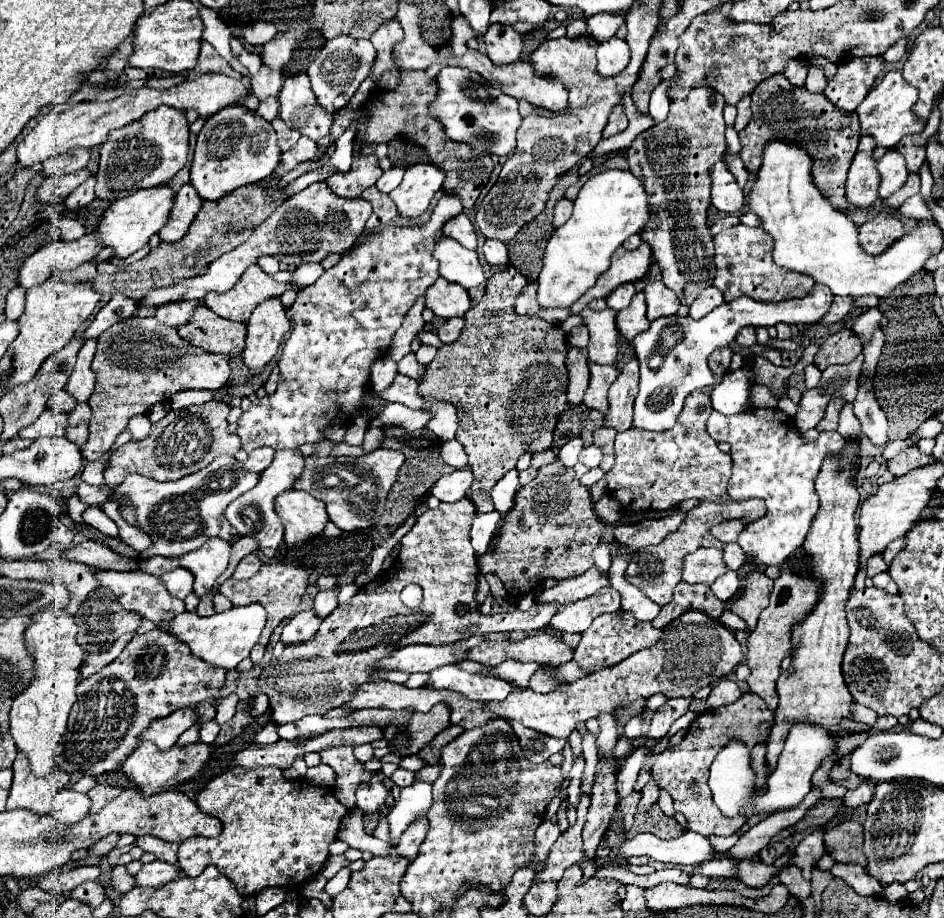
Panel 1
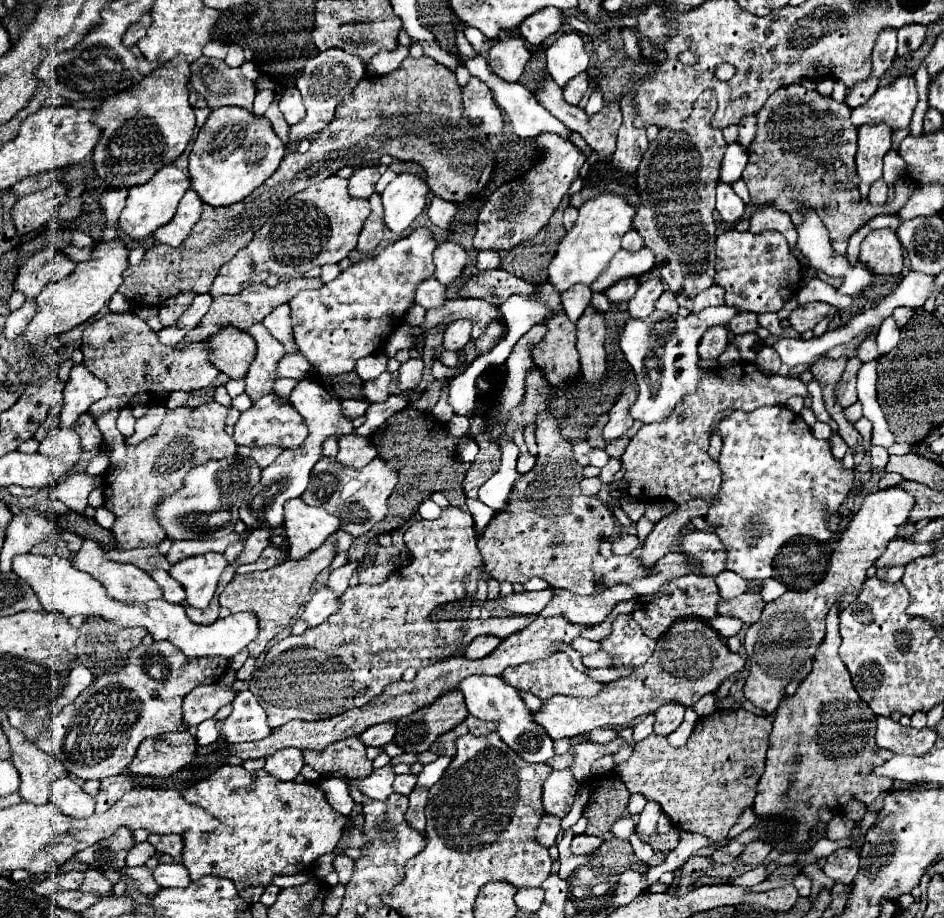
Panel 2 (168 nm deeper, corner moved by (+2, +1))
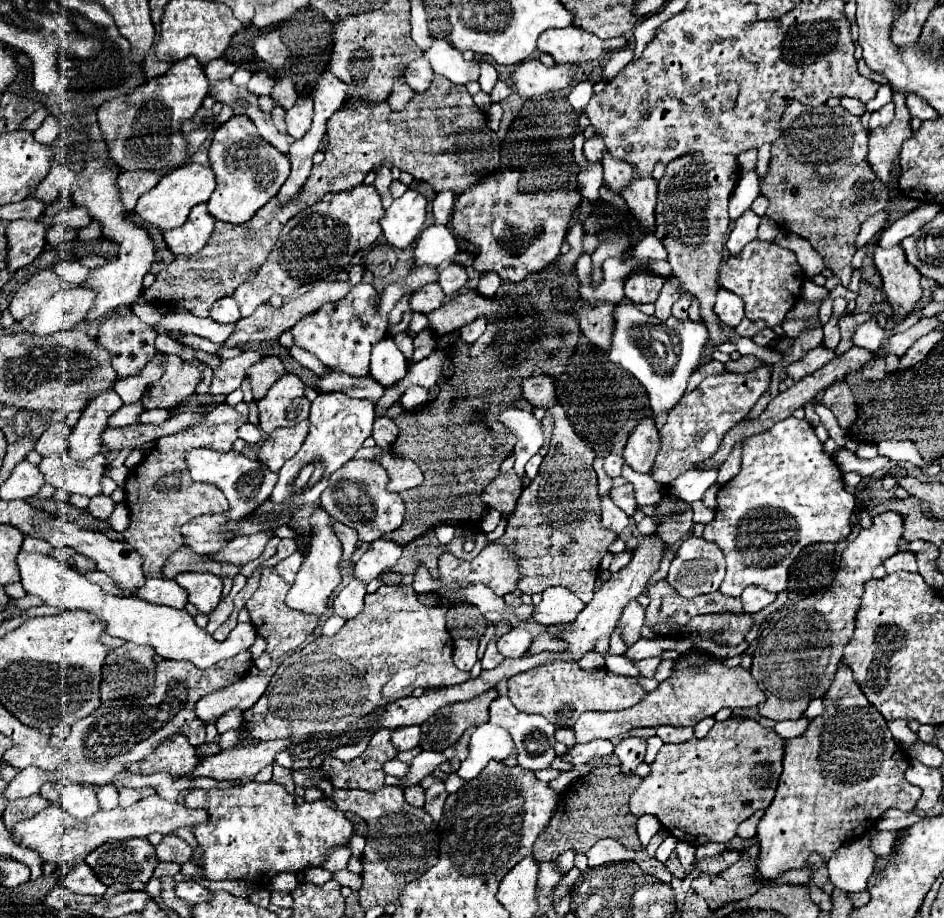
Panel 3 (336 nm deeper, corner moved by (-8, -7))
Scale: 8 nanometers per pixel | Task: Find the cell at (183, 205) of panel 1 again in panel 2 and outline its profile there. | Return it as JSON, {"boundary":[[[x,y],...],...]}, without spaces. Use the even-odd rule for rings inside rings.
{"boundary":[[[187,190],[187,194],[181,198],[177,214],[173,216],[173,220],[161,228],[157,228],[153,232],[153,236],[167,246],[179,246],[191,232],[191,228],[195,226],[195,222],[201,216],[201,198],[197,196],[195,190]]]}

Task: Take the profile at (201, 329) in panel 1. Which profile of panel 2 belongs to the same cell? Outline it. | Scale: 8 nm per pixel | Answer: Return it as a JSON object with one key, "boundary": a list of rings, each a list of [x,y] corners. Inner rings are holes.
{"boundary":[[[223,328],[219,330],[213,340],[207,340],[211,346],[211,362],[217,366],[223,374],[227,374],[233,380],[243,380],[245,372],[249,370],[249,364],[253,362],[253,356],[257,354],[255,340],[237,330],[237,328]]]}

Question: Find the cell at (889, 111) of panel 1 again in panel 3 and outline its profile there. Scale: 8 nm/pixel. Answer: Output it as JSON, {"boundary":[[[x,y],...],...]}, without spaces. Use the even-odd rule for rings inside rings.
{"boundary":[[[889,102],[883,108],[879,108],[877,112],[871,112],[871,120],[869,120],[869,130],[875,130],[879,126],[887,126],[893,120],[895,114],[895,104]]]}

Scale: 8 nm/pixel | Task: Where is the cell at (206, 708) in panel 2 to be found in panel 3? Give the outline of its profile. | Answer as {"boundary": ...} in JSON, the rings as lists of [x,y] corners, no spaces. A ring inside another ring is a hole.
{"boundary":[[[263,674],[245,676],[243,680],[237,680],[227,688],[221,688],[217,692],[203,696],[195,704],[195,712],[203,724],[209,724],[209,722],[217,722],[227,710],[233,710],[233,708],[249,710],[261,698],[267,684],[269,684],[269,678]]]}

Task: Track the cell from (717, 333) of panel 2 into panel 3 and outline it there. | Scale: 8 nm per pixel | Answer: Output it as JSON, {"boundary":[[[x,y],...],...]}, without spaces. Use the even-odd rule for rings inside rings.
{"boundary":[[[693,152],[671,160],[659,180],[657,208],[655,208],[655,234],[663,236],[661,242],[669,254],[673,278],[677,278],[683,292],[689,292],[701,306],[701,318],[711,330],[711,350],[719,350],[727,342],[725,328],[713,312],[719,290],[719,264],[723,260],[725,234],[729,230],[727,204],[739,180],[739,164],[733,154],[719,152]]]}

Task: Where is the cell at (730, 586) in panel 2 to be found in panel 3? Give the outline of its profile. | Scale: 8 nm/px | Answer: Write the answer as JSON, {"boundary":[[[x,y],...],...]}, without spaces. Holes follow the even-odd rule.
{"boundary":[[[749,586],[743,590],[741,594],[741,600],[743,600],[743,610],[749,612],[749,614],[755,614],[759,610],[763,610],[767,604],[771,604],[775,600],[777,594],[773,592],[767,592],[763,588],[755,588],[755,586]]]}

